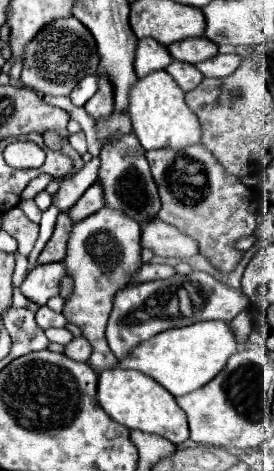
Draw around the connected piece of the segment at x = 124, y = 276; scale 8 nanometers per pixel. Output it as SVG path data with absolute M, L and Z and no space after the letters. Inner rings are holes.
M100 208L92 216L76 222L68 240L68 254L64 258L68 274L74 280L74 294L66 300L62 314L68 322L74 322L84 338L92 344L92 356L88 366L94 372L110 370L118 364L116 356L106 344L104 328L112 310L112 298L118 290L128 284L128 276L140 268L140 224L124 212L116 212L114 208Z

